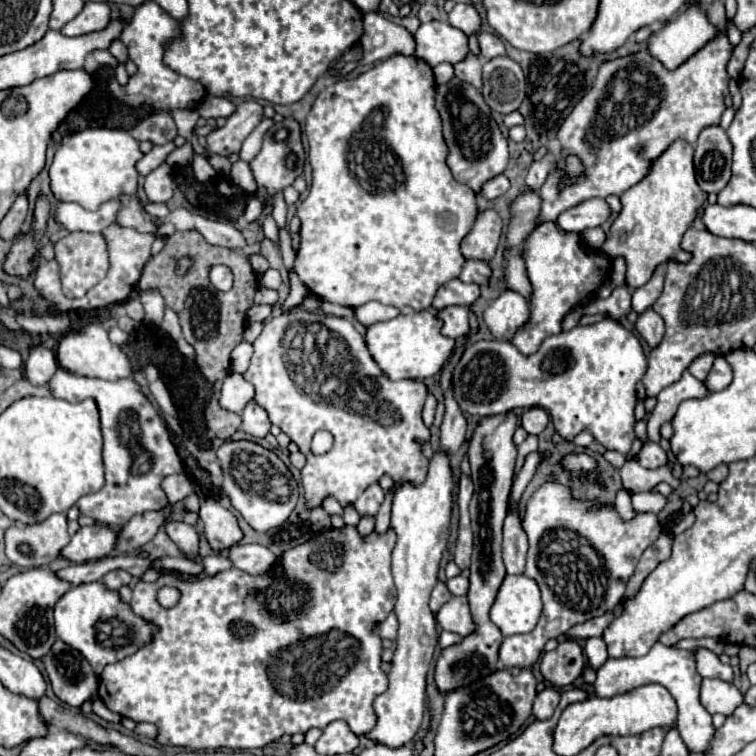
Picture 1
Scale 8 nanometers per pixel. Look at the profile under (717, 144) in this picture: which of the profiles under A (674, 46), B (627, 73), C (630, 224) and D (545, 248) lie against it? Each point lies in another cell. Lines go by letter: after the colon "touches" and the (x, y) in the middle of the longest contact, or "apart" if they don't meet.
A: apart
B: touches (702, 129)
C: touches (695, 172)
D: apart

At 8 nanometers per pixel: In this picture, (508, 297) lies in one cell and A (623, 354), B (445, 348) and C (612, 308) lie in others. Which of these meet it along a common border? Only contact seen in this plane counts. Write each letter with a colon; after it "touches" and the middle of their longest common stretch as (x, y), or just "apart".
A: touches (501, 339)
B: apart
C: apart

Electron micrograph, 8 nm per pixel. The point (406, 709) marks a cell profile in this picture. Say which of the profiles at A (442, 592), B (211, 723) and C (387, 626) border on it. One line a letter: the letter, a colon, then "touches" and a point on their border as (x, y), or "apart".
A: touches (429, 599)
B: touches (390, 568)
C: touches (398, 625)

